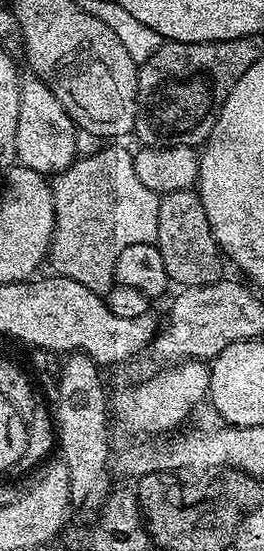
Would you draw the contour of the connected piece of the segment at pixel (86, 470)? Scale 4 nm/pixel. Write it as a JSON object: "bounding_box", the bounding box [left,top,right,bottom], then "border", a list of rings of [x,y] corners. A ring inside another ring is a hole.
{"bounding_box":[52,353,112,517],"border":[[[70,353],[65,356],[64,362],[60,367],[60,374],[57,376],[58,379],[58,404],[53,404],[52,414],[54,416],[54,422],[56,424],[56,447],[60,452],[60,458],[62,462],[68,465],[68,473],[70,474],[70,506],[76,512],[79,511],[82,515],[90,515],[89,517],[94,517],[101,512],[103,505],[106,503],[107,498],[112,490],[112,484],[110,484],[110,479],[106,476],[106,467],[108,471],[108,464],[112,459],[112,450],[110,451],[110,437],[106,433],[106,415],[108,419],[108,395],[106,399],[106,387],[102,384],[102,379],[100,376],[100,368],[97,363],[93,363],[89,357],[81,353]]]}

